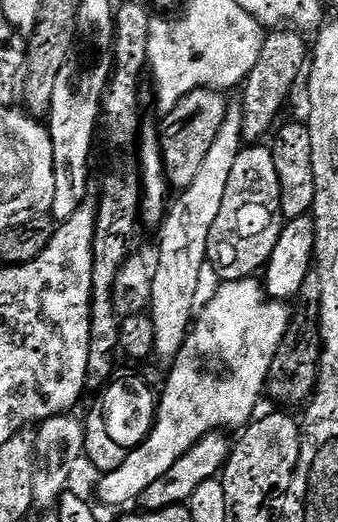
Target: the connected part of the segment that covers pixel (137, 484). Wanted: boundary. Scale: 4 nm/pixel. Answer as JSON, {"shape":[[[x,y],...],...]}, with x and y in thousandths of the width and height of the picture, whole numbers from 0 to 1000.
{"shape":[[[754,531],[719,533],[701,540],[663,540],[642,546],[639,565],[601,584],[604,598],[574,617],[574,655],[615,686],[654,693],[675,711],[648,724],[639,716],[612,716],[604,709],[577,709],[568,701],[538,701],[497,724],[485,739],[485,755],[470,757],[462,780],[462,810],[426,851],[408,856],[337,904],[308,908],[296,923],[296,954],[320,969],[367,969],[376,962],[411,956],[562,858],[574,858],[609,833],[630,828],[689,828],[731,818],[760,799],[757,776],[769,761],[784,761],[793,738],[793,718],[805,713],[805,699],[828,680],[828,663],[852,646],[864,625],[864,602],[852,596],[855,580],[840,575],[808,575],[787,567],[772,542]]]}

